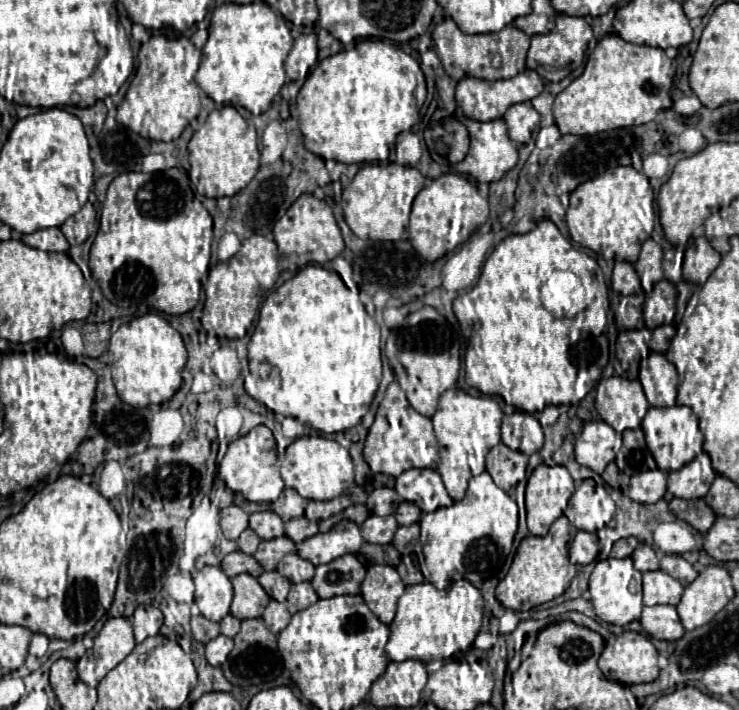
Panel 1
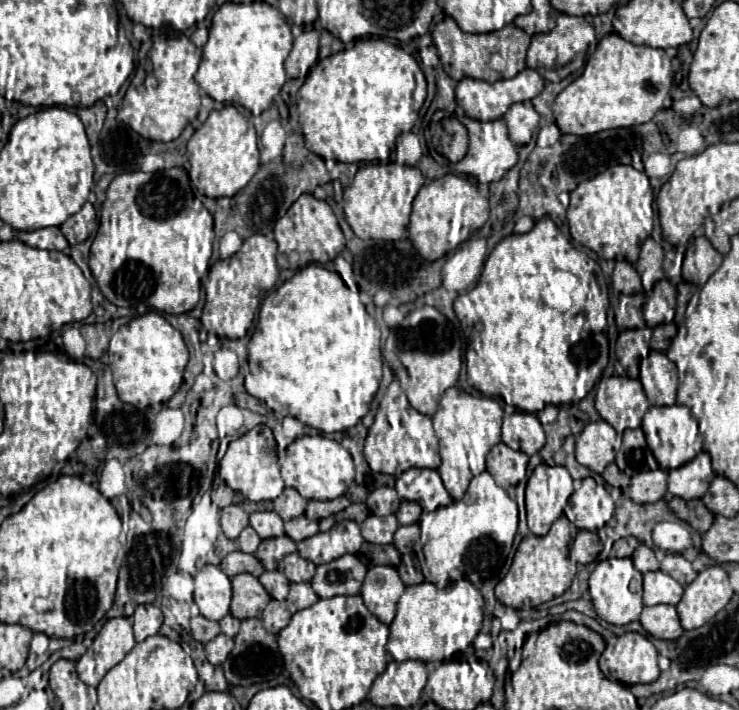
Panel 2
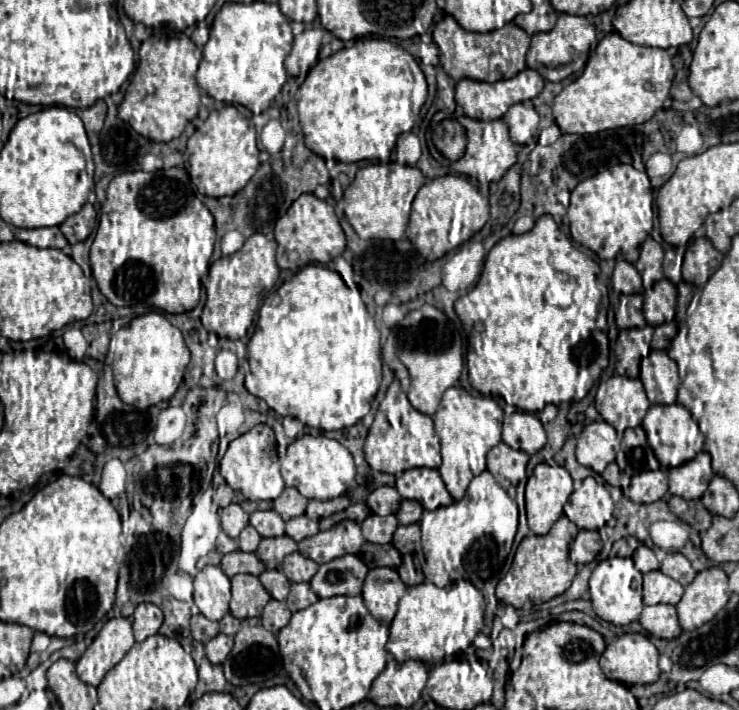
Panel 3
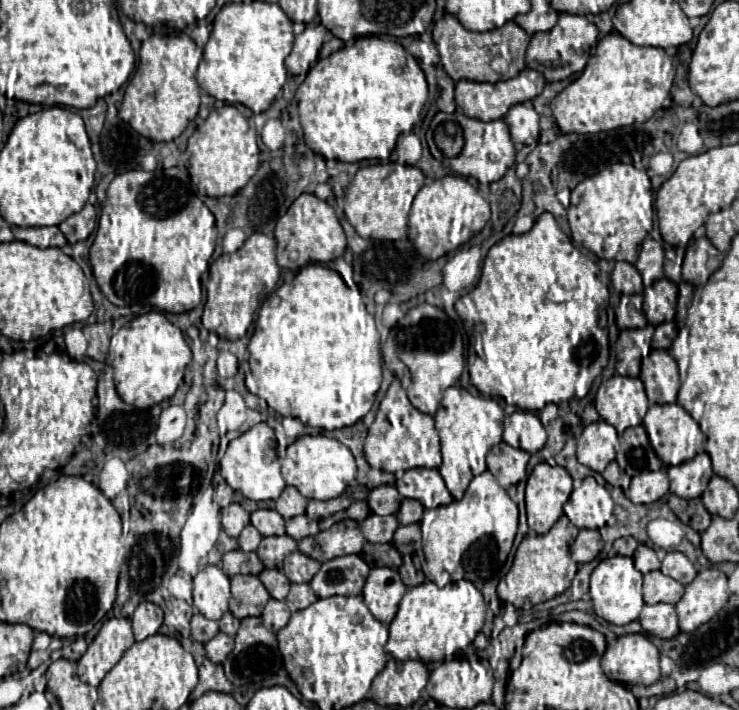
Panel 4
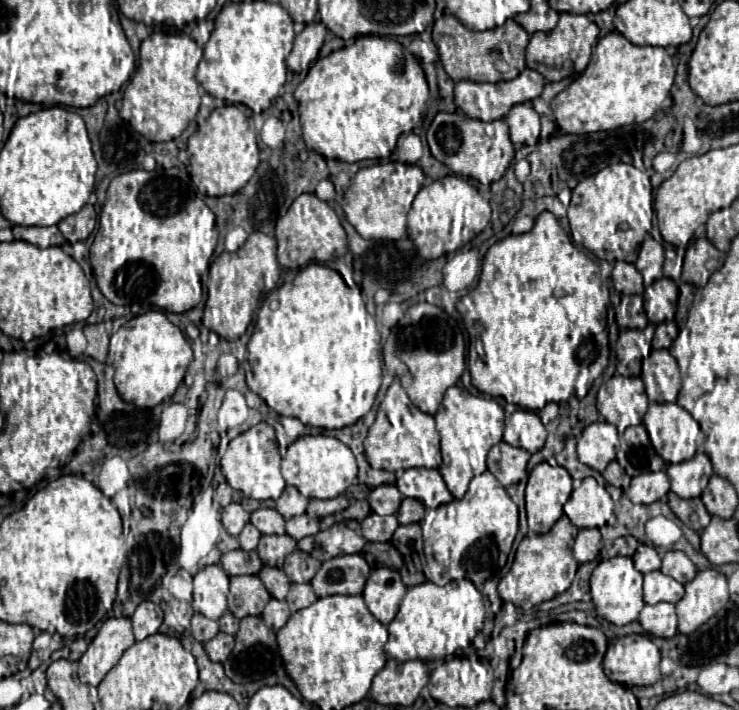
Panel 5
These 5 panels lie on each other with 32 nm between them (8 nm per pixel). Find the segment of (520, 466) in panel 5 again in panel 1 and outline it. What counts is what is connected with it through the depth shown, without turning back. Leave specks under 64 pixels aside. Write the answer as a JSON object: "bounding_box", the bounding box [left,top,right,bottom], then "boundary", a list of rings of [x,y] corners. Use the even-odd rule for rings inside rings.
{"bounding_box":[486,444,528,490],"boundary":[[[506,444],[494,446],[486,456],[486,472],[502,490],[510,490],[526,480],[526,464],[528,456],[510,450]]]}

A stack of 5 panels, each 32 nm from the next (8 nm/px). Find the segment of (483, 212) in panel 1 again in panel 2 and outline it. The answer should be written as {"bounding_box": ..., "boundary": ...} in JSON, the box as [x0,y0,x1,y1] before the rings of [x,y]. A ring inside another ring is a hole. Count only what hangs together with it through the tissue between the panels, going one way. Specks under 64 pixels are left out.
{"bounding_box":[407,174,488,262],"boundary":[[[446,174],[424,184],[424,188],[420,188],[416,194],[407,235],[420,256],[432,262],[466,242],[476,230],[484,226],[488,214],[488,200],[480,194],[476,185],[470,184],[465,176]]]}

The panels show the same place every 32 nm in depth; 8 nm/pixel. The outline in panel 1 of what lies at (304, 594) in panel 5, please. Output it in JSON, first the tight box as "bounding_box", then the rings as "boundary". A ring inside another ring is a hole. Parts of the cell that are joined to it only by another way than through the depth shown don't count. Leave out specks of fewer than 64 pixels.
{"bounding_box":[288,582,318,614],"boundary":[[[300,582],[300,584],[292,584],[290,594],[288,594],[288,610],[292,614],[296,614],[298,610],[304,610],[308,606],[312,606],[314,602],[318,602],[318,594],[314,592],[314,588],[310,586],[310,582]]]}

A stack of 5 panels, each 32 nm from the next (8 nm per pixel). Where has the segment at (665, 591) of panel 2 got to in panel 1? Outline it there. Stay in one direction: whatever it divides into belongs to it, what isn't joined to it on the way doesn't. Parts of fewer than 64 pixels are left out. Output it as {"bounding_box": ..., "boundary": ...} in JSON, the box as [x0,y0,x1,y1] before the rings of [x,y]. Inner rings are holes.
{"bounding_box":[644,570,682,606],"boundary":[[[662,570],[644,574],[644,606],[672,604],[676,606],[682,598],[682,584]]]}

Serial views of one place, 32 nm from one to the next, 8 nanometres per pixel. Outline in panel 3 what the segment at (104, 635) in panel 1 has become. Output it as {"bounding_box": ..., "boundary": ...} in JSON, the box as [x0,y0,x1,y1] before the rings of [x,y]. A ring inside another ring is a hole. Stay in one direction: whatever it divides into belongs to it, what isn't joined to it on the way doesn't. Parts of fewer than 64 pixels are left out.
{"bounding_box":[76,618,134,686],"boundary":[[[112,618],[108,620],[94,642],[88,646],[84,656],[76,662],[76,670],[82,682],[98,686],[110,668],[114,668],[122,656],[134,646],[132,620]]]}

